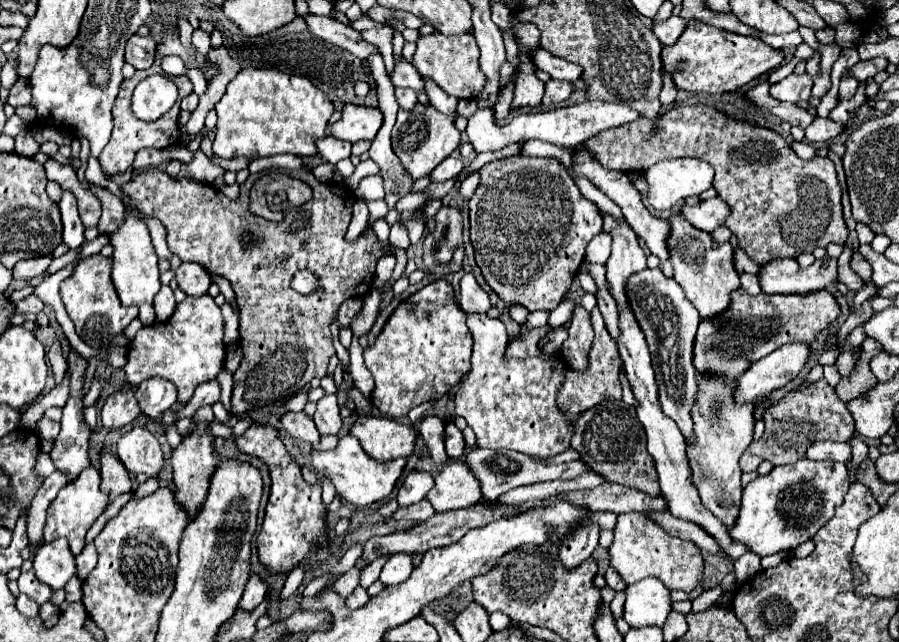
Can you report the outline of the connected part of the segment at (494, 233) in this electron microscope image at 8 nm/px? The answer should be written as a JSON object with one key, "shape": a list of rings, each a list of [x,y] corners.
{"shape":[[[510,156],[494,160],[480,168],[480,186],[470,198],[470,238],[476,250],[476,264],[498,294],[500,300],[534,310],[554,310],[570,290],[580,264],[584,262],[586,244],[602,230],[598,206],[586,200],[564,166],[554,158]]]}

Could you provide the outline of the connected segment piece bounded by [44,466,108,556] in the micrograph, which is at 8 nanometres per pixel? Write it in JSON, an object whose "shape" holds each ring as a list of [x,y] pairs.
{"shape":[[[88,466],[74,484],[64,486],[56,500],[48,508],[48,518],[46,518],[46,530],[44,530],[44,542],[52,542],[60,536],[64,536],[70,542],[70,550],[74,556],[78,556],[84,548],[84,538],[86,530],[92,526],[92,522],[104,512],[108,506],[108,496],[100,490],[100,472],[92,466]]]}

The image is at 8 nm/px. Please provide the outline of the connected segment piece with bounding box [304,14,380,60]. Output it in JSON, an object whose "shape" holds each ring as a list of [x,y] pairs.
{"shape":[[[310,14],[304,18],[310,32],[316,34],[318,38],[326,40],[328,44],[334,44],[334,46],[340,46],[342,50],[348,50],[352,52],[354,56],[358,56],[360,60],[368,58],[370,54],[378,54],[378,46],[366,42],[360,32],[352,30],[350,26],[334,20],[334,18],[328,18],[328,16],[316,16],[316,14]]]}

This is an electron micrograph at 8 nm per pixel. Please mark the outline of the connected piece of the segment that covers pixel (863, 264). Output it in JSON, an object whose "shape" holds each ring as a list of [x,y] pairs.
{"shape":[[[854,252],[852,260],[850,260],[850,268],[862,278],[862,280],[870,280],[872,274],[872,267],[858,252]]]}

